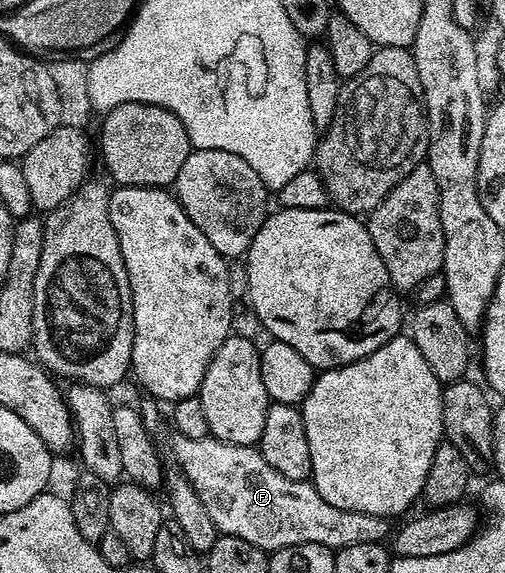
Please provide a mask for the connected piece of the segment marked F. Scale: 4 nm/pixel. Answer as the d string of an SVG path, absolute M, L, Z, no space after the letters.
M176 433L173 438L174 465L193 484L197 496L201 496L220 535L249 540L249 544L264 552L301 544L321 544L338 552L353 544L382 543L392 533L388 519L369 516L369 512L333 508L310 481L298 482L281 476L281 472L265 464L265 456L255 446L229 444L210 436L189 440L189 436Z

